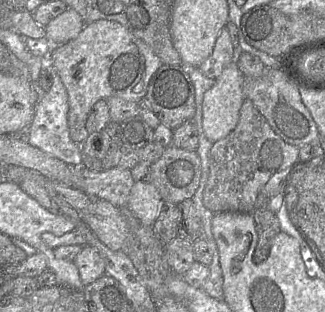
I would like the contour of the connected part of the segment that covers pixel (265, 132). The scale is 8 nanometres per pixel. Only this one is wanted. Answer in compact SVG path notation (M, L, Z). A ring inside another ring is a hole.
M245 99L234 130L225 138L213 143L209 151L209 177L203 192L204 206L214 213L254 211L257 195L271 176L290 168L299 160L299 147L286 143L277 135L265 117L258 111L251 100Z

